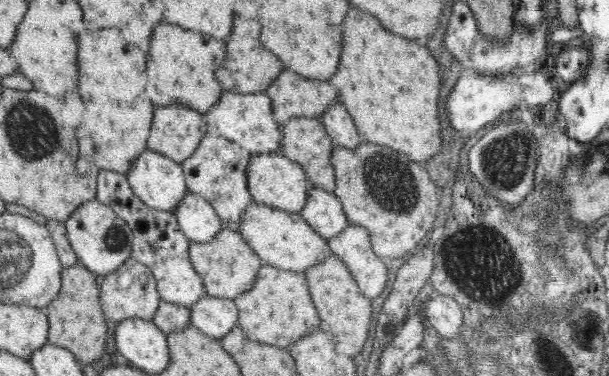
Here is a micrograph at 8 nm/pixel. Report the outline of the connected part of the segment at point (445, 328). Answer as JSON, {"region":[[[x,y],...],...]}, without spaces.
{"region":[[[435,292],[424,306],[424,318],[427,318],[427,322],[429,321],[441,336],[457,338],[459,330],[463,328],[463,315],[457,301],[451,301]]]}

